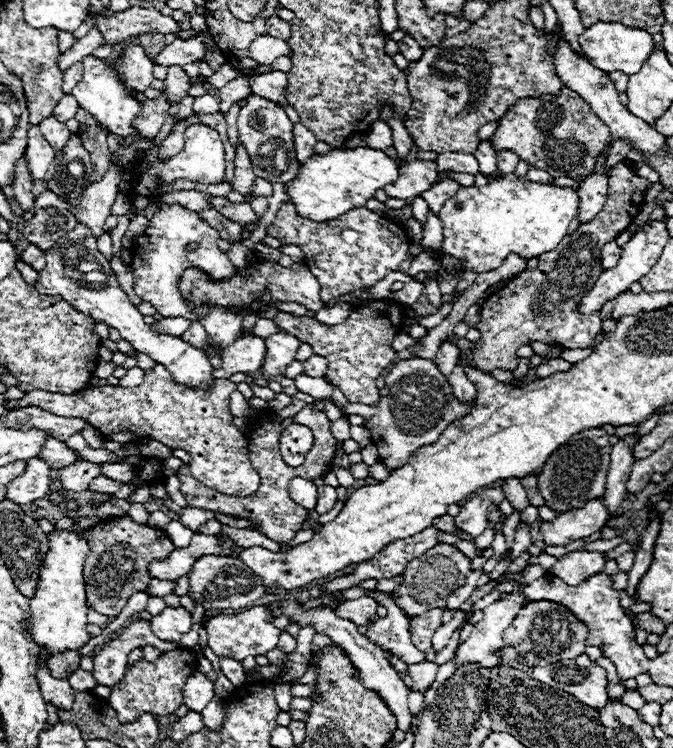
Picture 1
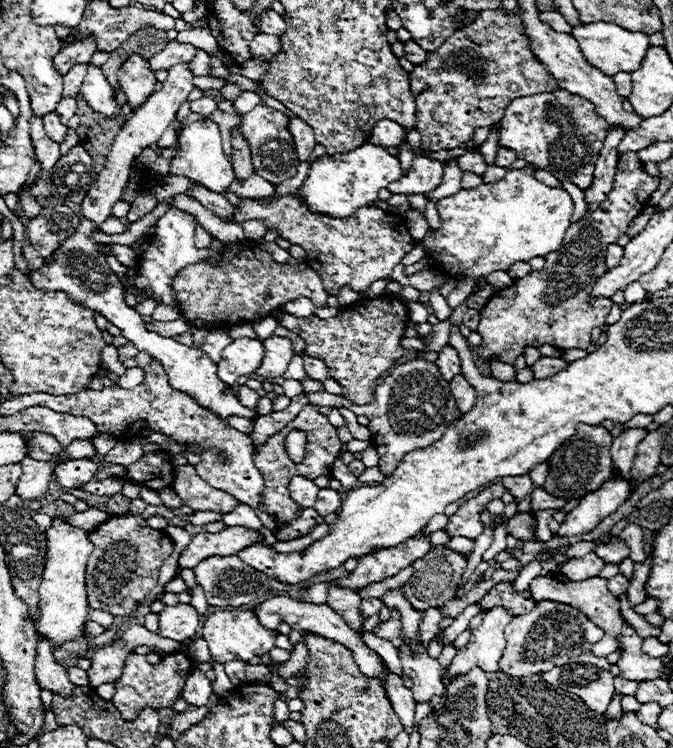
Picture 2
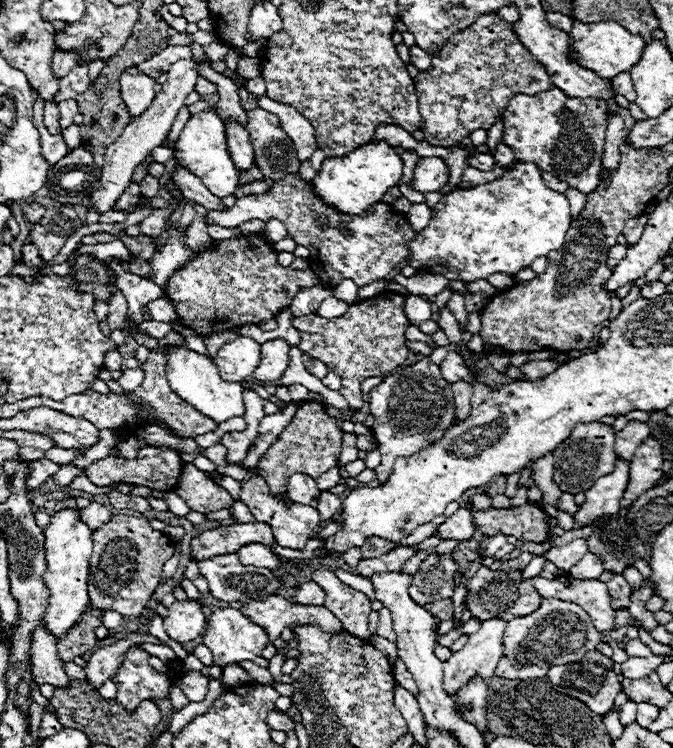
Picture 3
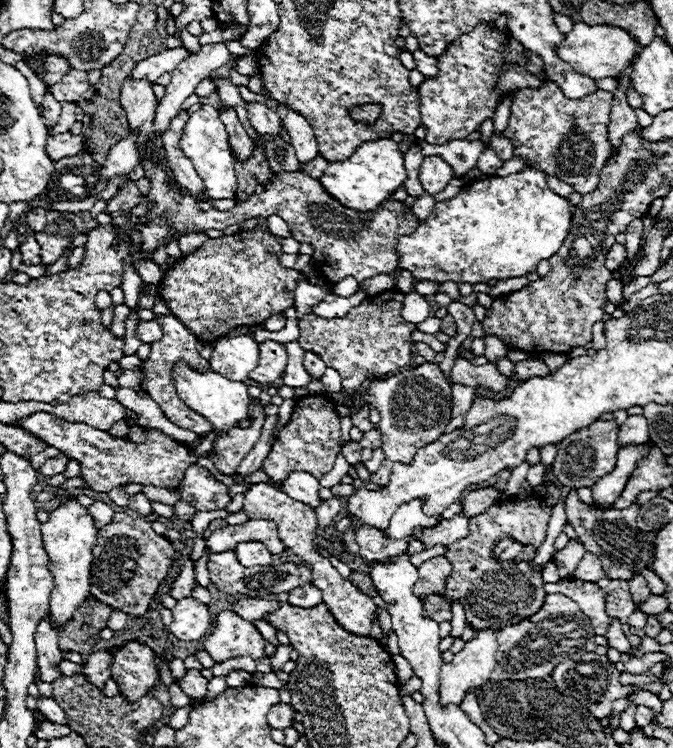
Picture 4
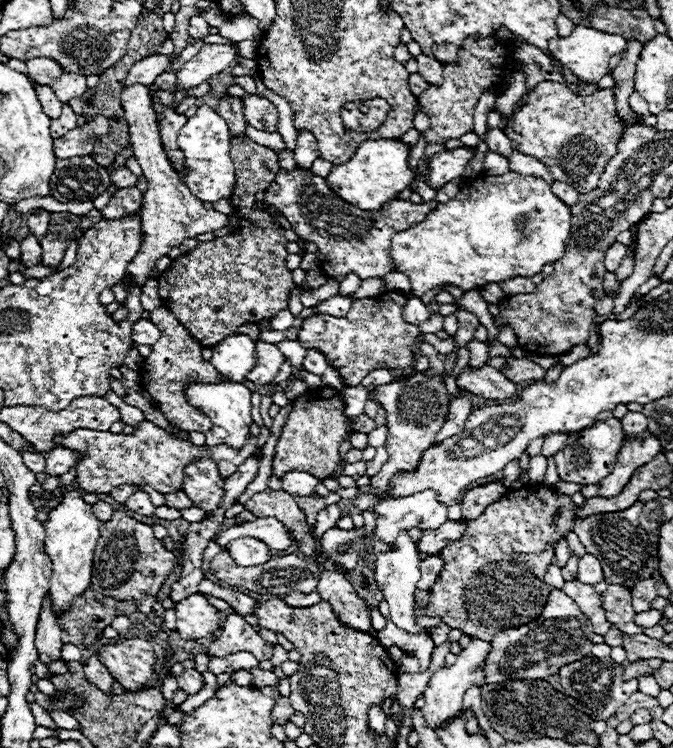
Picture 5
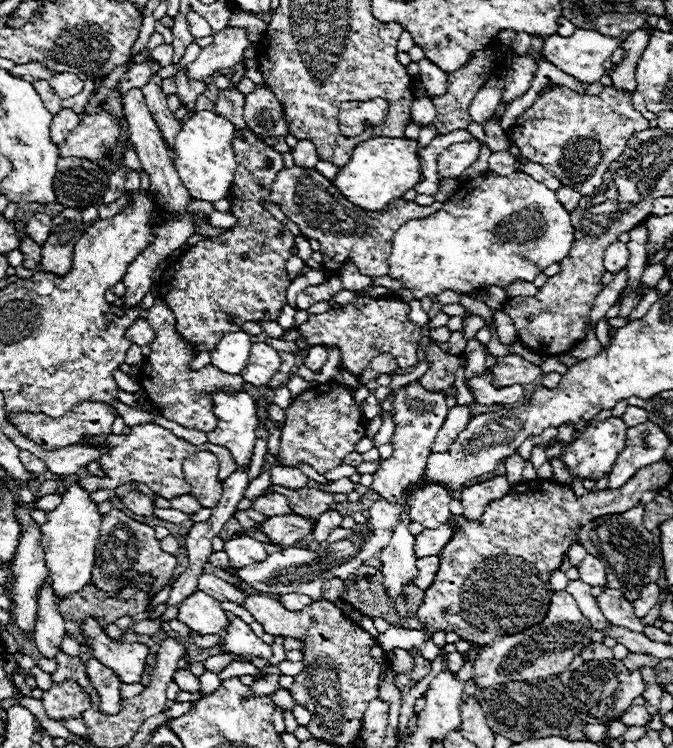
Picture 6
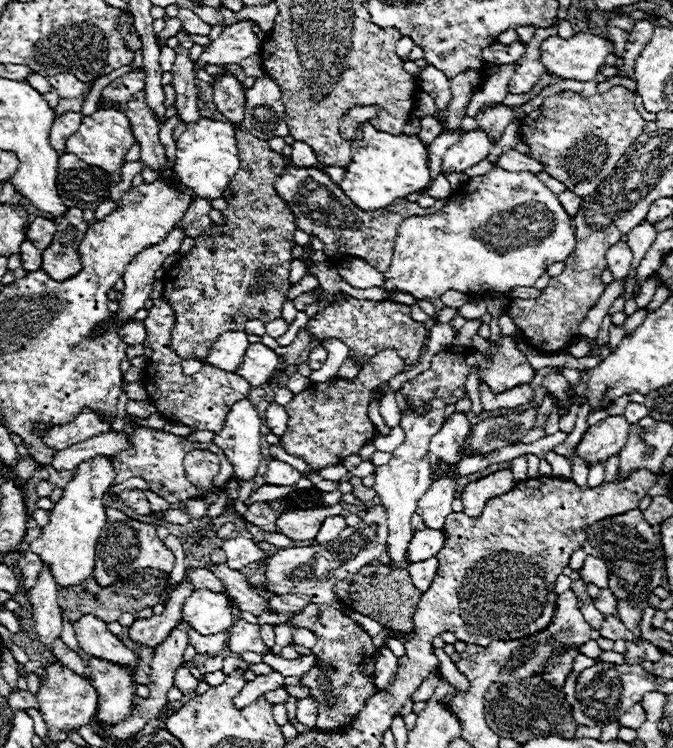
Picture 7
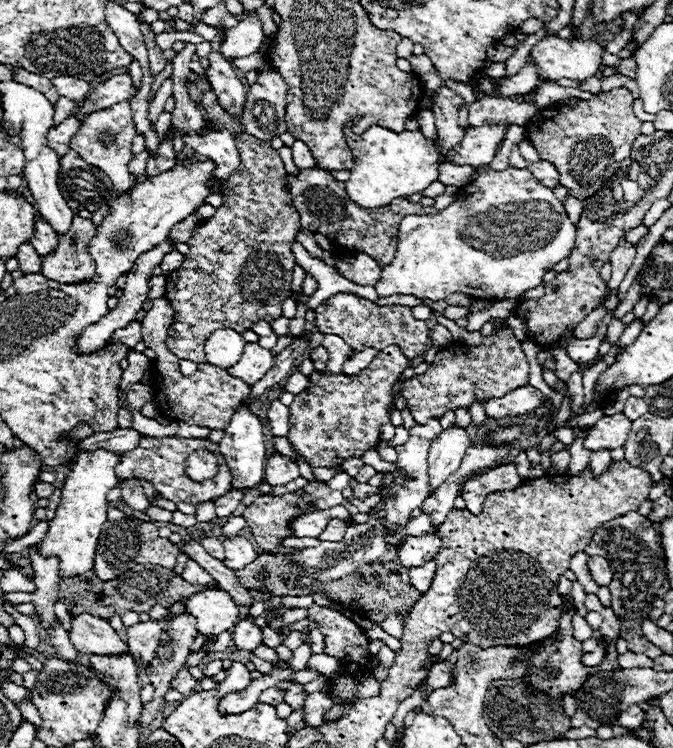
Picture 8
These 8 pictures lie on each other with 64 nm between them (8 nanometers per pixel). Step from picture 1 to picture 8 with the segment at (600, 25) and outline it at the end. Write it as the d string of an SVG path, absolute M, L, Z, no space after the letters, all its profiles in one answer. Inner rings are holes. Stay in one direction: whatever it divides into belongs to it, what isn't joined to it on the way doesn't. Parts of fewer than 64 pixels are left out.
M548 36L530 50L530 58L544 80L586 80L598 72L602 62L602 46L592 40L562 40Z

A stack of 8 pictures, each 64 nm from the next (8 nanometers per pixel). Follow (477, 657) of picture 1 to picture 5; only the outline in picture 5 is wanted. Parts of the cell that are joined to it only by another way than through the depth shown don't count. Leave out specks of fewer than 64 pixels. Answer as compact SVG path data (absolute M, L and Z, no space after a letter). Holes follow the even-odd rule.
M472 640L468 644L466 650L462 650L458 654L458 660L454 666L450 668L440 668L432 678L430 678L430 684L424 692L424 708L422 708L422 716L426 720L426 726L432 728L432 730L438 730L438 728L444 728L446 722L454 720L460 712L462 712L462 696L464 692L470 688L470 686L482 686L484 684L484 676L482 676L482 668L480 664L484 662L486 658L486 652L490 650L490 642L484 642L484 640Z

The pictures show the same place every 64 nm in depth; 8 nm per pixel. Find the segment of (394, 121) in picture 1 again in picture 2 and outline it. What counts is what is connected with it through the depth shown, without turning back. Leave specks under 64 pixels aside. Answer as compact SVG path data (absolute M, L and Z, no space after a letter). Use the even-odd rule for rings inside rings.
M402 144L398 150L400 150L400 152L398 152L398 160L400 160L400 164L402 164L402 168L404 168L404 174L406 174L408 168L412 166L412 160L416 158L416 154L414 154L414 150L410 148L410 144Z

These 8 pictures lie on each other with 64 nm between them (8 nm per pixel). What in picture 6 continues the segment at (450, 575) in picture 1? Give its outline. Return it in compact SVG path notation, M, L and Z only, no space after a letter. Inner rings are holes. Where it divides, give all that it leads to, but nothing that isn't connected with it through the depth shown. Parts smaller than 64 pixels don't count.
M428 556L428 558L424 558L424 560L418 560L418 562L416 562L418 576L414 578L414 584L416 584L420 590L424 590L424 592L426 592L426 590L430 588L432 580L436 578L438 566L440 566L440 562L438 562L438 558L436 558L436 556Z

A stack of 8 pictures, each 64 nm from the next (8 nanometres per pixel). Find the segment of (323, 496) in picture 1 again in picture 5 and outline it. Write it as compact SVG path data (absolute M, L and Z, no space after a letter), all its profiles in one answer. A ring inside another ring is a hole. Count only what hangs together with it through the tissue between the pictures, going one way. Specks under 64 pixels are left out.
M336 504L328 506L326 510L322 510L322 512L318 514L318 520L316 520L314 538L322 538L322 536L324 536L324 532L326 532L326 530L330 530L330 528L334 528L334 526L336 526L336 522L338 522L340 518L342 518L342 516L340 516L340 508L338 508Z

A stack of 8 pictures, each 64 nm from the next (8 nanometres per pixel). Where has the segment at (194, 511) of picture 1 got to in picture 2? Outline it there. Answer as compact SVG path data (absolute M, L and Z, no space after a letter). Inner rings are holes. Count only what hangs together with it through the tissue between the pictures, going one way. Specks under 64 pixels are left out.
M194 512L194 516L188 516L188 524L200 526L200 524L210 524L222 520L220 512Z

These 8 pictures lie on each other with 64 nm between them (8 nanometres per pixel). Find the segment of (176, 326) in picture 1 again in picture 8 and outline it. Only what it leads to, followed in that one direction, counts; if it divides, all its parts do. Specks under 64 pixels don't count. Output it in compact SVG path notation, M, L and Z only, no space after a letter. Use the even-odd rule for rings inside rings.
M132 320L132 324L128 324L126 328L120 328L112 334L114 342L118 344L124 344L126 348L134 348L140 340L142 340L142 324Z

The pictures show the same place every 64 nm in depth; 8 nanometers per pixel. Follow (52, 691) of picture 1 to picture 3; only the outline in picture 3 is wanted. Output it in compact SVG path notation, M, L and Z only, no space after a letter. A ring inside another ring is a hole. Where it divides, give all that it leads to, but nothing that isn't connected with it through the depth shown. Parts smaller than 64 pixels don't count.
M42 624L34 630L34 640L32 640L32 678L34 682L52 684L52 686L68 684L68 676L58 656L56 644L58 644L56 636L50 634Z

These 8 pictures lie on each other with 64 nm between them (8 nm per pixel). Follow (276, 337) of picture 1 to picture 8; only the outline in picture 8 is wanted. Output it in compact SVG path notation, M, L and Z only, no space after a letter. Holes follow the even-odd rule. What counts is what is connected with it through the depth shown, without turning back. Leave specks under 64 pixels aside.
M248 342L244 346L240 360L226 372L252 386L256 384L256 380L260 380L260 376L264 376L264 372L268 372L268 368L272 368L272 364L274 364L274 358L270 350L260 348L256 342Z

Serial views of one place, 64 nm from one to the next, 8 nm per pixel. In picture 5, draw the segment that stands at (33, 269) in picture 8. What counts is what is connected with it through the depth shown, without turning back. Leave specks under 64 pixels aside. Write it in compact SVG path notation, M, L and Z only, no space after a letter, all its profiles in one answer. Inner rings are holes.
M30 234L30 236L26 236L22 242L20 242L20 248L22 248L22 256L20 256L20 260L22 260L22 264L26 266L26 268L30 268L30 266L34 266L34 264L40 264L40 252L42 252L42 248L40 248L40 244L38 244L38 240Z

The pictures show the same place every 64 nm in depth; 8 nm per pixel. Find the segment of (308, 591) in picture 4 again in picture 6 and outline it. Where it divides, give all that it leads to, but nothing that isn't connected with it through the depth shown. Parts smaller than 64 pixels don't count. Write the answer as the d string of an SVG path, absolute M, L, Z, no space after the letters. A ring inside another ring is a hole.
M284 594L284 596L274 596L284 608L294 608L294 610L300 610L300 608L304 608L304 606L308 606L310 602L314 602L314 600L310 600L308 596L304 596L304 594Z

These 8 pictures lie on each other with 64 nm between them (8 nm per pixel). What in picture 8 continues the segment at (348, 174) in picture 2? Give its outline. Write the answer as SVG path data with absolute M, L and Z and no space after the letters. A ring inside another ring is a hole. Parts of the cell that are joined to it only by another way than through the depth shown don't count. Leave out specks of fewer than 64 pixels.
M370 126L360 136L352 134L348 138L348 146L356 156L356 164L350 170L352 176L346 182L346 192L350 200L364 208L380 208L390 204L394 198L408 198L438 180L440 154L434 140L428 140L420 130L394 132L388 128Z

